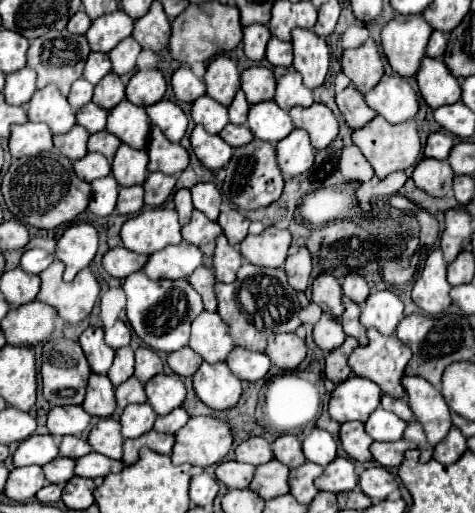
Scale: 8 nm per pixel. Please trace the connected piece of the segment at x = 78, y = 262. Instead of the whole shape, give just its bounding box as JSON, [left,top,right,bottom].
[56,224,98,282]

